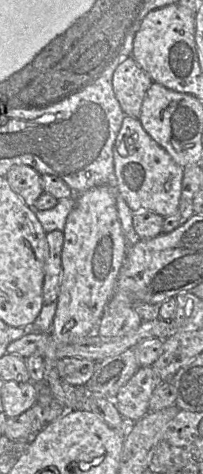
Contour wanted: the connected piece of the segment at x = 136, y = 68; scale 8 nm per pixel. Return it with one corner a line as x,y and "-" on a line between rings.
133,57
122,62
113,74
113,90
123,112
138,118
144,97
152,85
150,76

